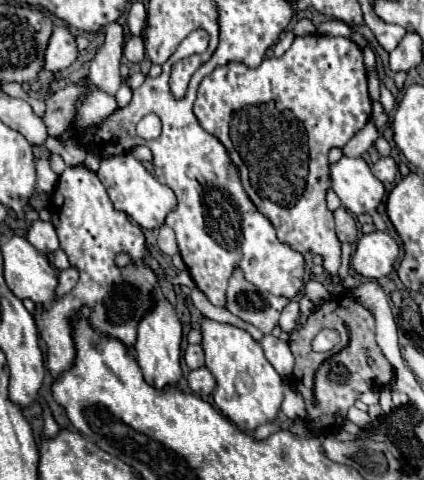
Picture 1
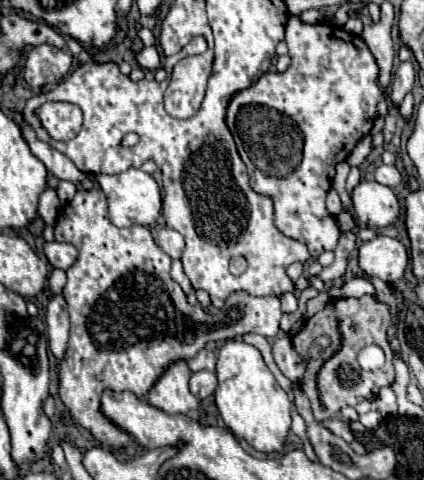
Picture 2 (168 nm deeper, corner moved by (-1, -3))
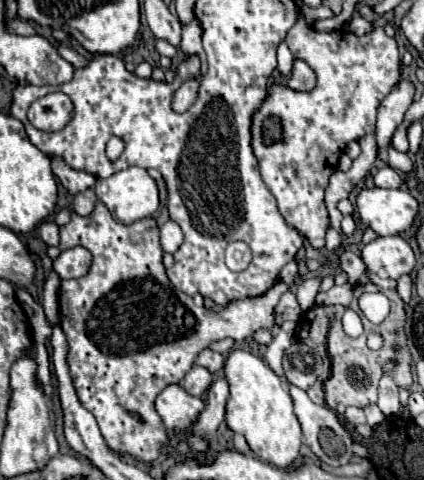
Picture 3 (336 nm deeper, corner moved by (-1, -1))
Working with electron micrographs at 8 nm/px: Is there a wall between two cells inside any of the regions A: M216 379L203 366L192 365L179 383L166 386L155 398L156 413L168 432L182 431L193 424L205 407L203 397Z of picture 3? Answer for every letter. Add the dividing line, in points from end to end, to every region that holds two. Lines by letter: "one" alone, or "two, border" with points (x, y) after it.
A: two, border (178, 383), (192, 395), (202, 398)

